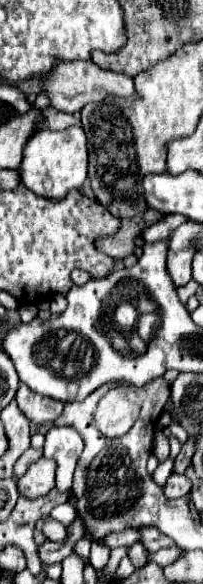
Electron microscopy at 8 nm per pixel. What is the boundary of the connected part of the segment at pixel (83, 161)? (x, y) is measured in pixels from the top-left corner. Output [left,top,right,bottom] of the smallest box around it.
[19,127,87,199]

